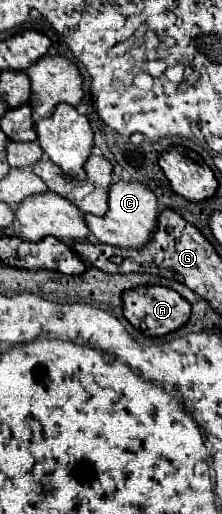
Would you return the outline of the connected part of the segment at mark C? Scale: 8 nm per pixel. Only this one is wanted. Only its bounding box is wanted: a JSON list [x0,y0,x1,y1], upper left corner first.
[83,181,157,247]

